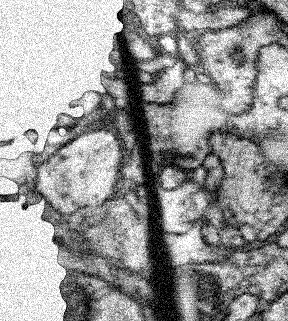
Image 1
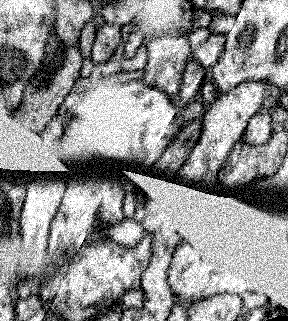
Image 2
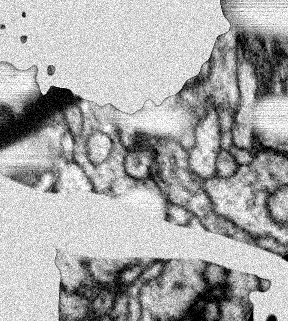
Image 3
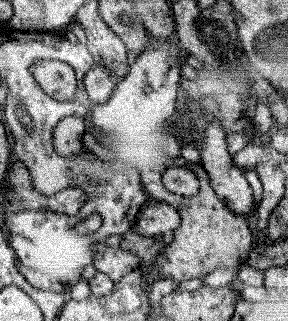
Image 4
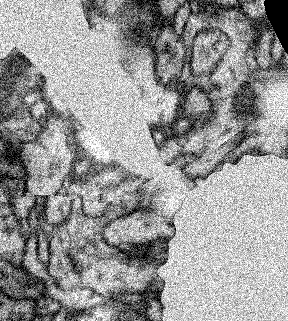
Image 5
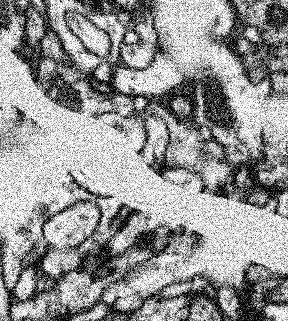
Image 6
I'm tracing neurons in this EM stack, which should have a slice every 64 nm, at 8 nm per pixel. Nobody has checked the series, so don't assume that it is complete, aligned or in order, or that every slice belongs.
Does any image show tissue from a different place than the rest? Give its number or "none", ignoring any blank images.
none

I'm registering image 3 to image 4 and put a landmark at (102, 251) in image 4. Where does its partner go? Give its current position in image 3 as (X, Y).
(204, 143)

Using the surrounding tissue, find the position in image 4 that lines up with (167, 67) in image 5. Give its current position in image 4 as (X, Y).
(107, 93)

